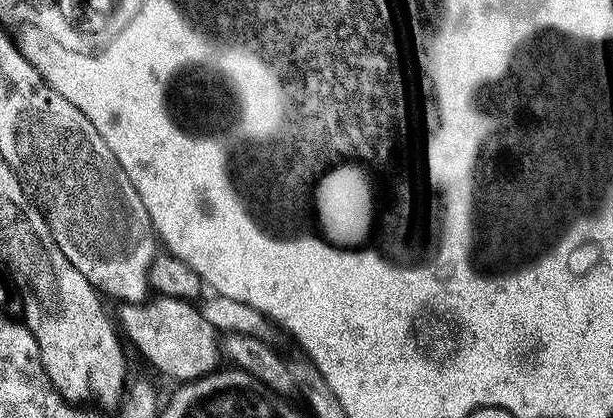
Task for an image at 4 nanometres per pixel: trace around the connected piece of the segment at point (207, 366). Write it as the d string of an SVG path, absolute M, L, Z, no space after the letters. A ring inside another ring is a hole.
M159 295L141 303L119 303L117 309L118 330L161 374L179 383L187 383L190 379L208 375L220 366L220 332L202 317L198 306L192 302Z

